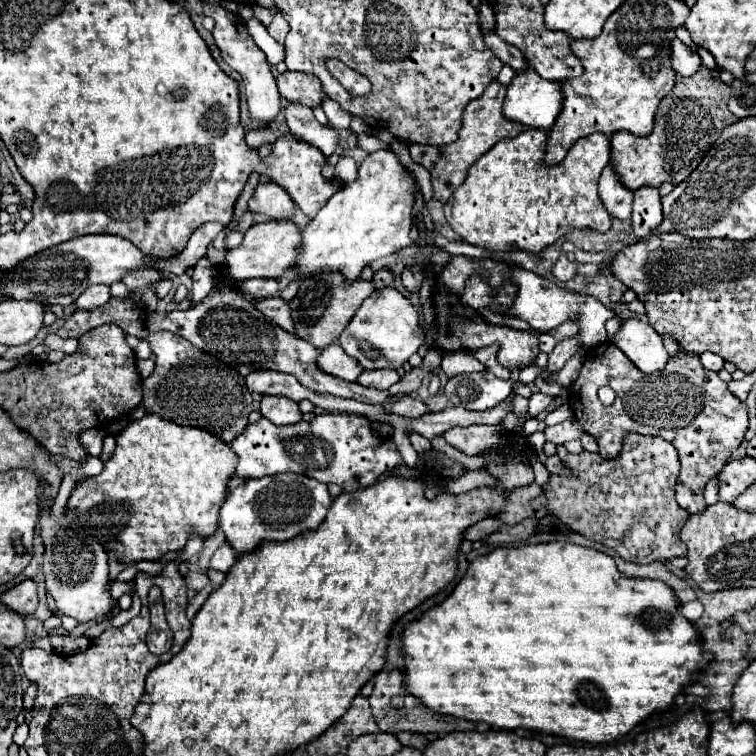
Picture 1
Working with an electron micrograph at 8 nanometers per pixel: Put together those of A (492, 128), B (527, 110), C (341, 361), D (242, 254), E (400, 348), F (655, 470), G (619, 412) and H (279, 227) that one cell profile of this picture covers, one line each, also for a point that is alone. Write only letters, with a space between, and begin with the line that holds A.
A
B
C
D H
E
F
G

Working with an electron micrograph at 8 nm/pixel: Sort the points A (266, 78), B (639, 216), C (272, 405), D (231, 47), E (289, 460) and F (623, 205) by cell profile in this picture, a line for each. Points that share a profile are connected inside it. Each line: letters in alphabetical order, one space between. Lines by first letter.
A D
B
C
E
F

